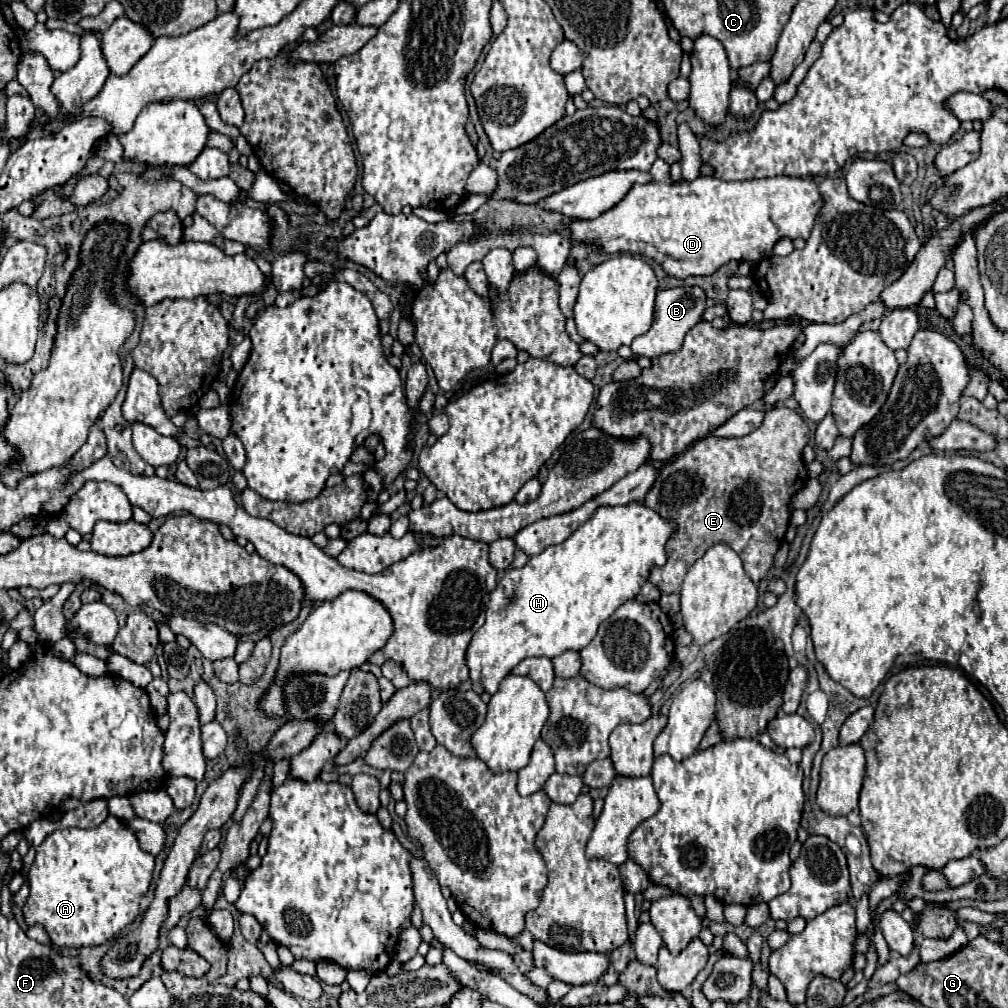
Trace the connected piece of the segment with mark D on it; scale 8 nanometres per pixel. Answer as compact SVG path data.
M656 160L650 168L650 184L634 184L624 200L612 210L604 212L596 220L574 220L572 236L578 242L594 242L602 246L604 252L632 252L644 254L662 264L662 268L676 278L688 276L708 276L714 274L720 266L736 260L758 262L772 256L772 248L782 238L808 238L814 226L814 218L824 206L818 182L814 178L798 176L772 176L762 180L742 180L742 182L724 182L714 176L698 176L694 182L674 184L668 176L668 164Z

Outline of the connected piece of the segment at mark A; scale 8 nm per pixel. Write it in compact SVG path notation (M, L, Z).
M108 816L96 828L62 828L46 836L38 846L34 864L28 872L30 896L22 908L28 926L42 926L58 948L100 946L124 932L140 914L140 904L148 892L154 872L154 856L138 846L136 836L114 816Z

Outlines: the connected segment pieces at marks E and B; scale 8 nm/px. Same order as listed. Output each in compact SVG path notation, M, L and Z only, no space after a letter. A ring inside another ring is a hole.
M776 406L766 412L762 426L744 438L702 438L686 450L680 458L666 464L654 486L644 498L646 506L652 506L660 516L672 518L678 524L678 532L668 542L668 562L660 570L652 570L652 584L656 584L664 594L680 592L682 580L688 568L714 544L724 542L742 558L746 574L752 582L760 582L772 566L772 560L784 542L786 528L790 524L790 502L806 486L808 468L802 462L802 450L810 440L810 428L790 408Z
M700 286L692 288L670 288L670 290L660 290L656 296L656 308L654 308L654 322L648 334L634 338L632 342L632 360L638 360L640 356L646 358L660 358L670 352L678 352L684 344L684 336L692 326L696 326L702 320L702 314L706 310L706 294Z

